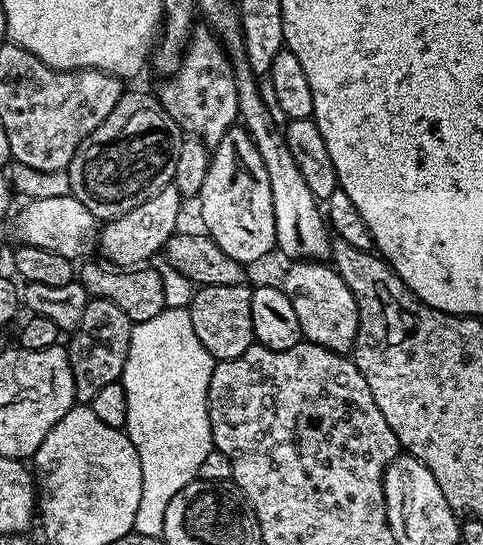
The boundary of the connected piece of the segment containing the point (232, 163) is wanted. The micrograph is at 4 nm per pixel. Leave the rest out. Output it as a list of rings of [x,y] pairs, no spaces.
[[[236,124],[213,147],[208,164],[208,175],[197,197],[199,214],[203,217],[206,233],[218,244],[225,256],[233,256],[244,264],[259,262],[270,250],[276,249],[273,192],[265,160],[257,152],[251,134]]]

